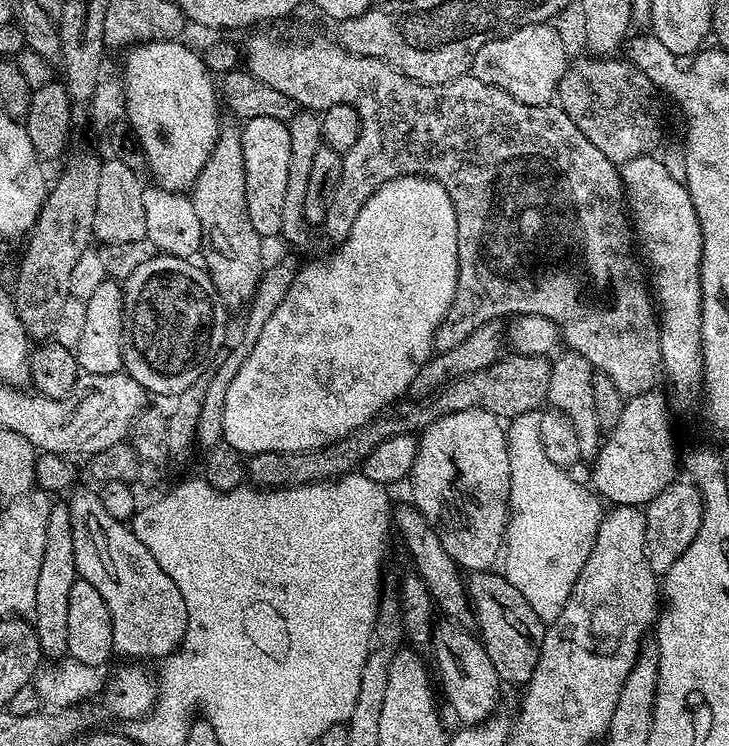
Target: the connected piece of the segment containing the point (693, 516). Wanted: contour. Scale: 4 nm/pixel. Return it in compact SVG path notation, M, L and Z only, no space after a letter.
M677 479L666 490L662 490L644 508L646 518L646 562L650 570L658 578L663 578L686 554L686 546L694 542L694 534L698 534L698 526L702 524L702 514L704 513L704 498L700 495L700 489L687 479Z

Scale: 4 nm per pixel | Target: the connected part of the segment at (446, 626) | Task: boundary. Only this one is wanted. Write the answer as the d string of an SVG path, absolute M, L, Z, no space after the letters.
M451 622L437 623L432 630L430 649L432 656L436 659L434 672L440 675L438 688L444 691L452 712L464 726L483 724L485 720L493 715L496 703L500 700L500 688L502 681L498 670L494 670L494 662L490 662L490 654L486 654L484 644L480 641L479 635L472 636L463 627Z

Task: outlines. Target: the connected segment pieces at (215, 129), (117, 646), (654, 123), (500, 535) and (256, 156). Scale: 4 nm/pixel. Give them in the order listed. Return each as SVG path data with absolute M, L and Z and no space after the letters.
M151 40L149 44L137 44L127 49L122 83L128 111L126 120L131 124L138 142L145 152L147 171L159 187L170 192L187 193L192 183L202 174L202 166L210 158L220 136L222 104L218 99L218 84L205 57L187 48L180 40Z
M95 491L92 492L76 492L71 493L72 500L67 501L70 510L70 530L74 534L74 562L76 563L76 575L81 580L90 582L90 586L94 586L94 590L98 590L98 594L102 594L102 602L106 602L106 610L110 610L110 618L112 619L112 647L117 653L120 652L124 656L133 656L133 661L148 662L144 660L163 661L172 655L180 643L184 641L186 634L186 626L188 625L188 615L186 614L186 598L182 598L182 590L178 590L178 586L174 586L174 578L170 578L166 574L166 570L162 570L162 566L158 566L158 562L154 562L154 554L150 554L150 550L146 550L146 546L142 546L142 542L132 532L131 527L125 521L110 518L110 514L106 514L106 506L102 506L99 495Z
M627 58L588 59L592 60L573 59L569 63L558 89L558 107L582 134L586 134L586 138L590 138L590 142L594 142L594 146L598 146L598 150L602 150L602 154L606 154L606 158L610 158L612 164L622 166L634 158L653 155L657 151L655 148L661 147L660 139L664 136L664 108L660 105L662 96L656 82L646 78L646 74Z
M477 408L439 416L419 433L411 484L411 503L434 526L446 554L461 569L482 572L497 563L506 540L510 498L508 438L501 417Z
M250 118L240 128L242 162L246 170L246 210L250 210L250 222L261 238L280 236L282 205L286 194L286 166L290 162L290 130L285 121L278 118Z

